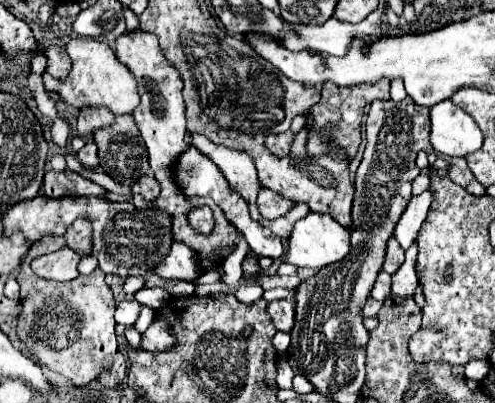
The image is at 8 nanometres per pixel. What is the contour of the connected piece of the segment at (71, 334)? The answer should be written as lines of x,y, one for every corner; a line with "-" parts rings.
79,217
63,237
45,235
31,245
31,251
23,259
17,273
23,303
23,311
17,315
17,337
25,343
29,353
39,359
41,365
47,365
51,371
63,375
75,387
85,387
89,381
101,375
105,369
103,361
109,361
117,353
113,319
115,299
105,283
105,273
99,267
91,275
77,277
69,283
47,281
31,271
29,263
33,257
41,255
43,247
49,249
61,245
69,245
79,255
91,255
91,221

